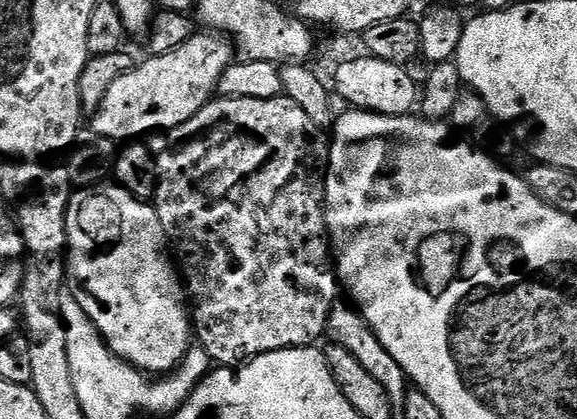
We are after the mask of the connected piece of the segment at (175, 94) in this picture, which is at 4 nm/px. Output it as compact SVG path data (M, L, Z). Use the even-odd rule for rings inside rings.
M213 30L199 31L192 38L188 38L184 46L168 50L168 54L147 55L148 58L143 64L142 61L135 63L132 70L120 74L120 78L112 82L112 86L104 94L104 102L100 102L98 109L89 117L89 131L115 142L130 142L135 138L146 138L142 136L148 135L149 132L158 132L161 128L169 130L180 127L184 122L188 122L188 118L195 116L205 104L215 99L220 74L228 70L235 56L234 45L229 39Z

